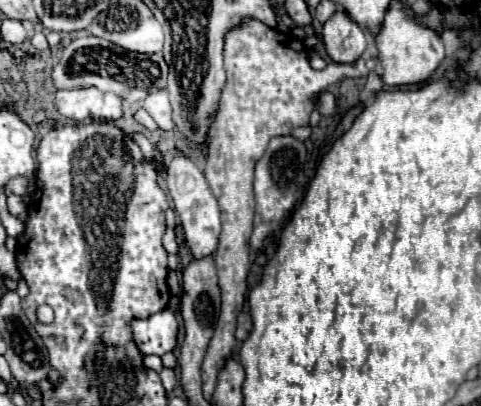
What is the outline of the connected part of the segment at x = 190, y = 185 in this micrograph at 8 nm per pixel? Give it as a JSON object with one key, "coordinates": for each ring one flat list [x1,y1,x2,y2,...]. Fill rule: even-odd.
{"coordinates":[[185,154,173,156,173,160,167,164,167,188,175,204,175,212,183,224,185,240,189,248,193,250,195,258,209,256,217,248,217,238,221,232,221,220,219,220,219,204,213,196,201,168]]}

